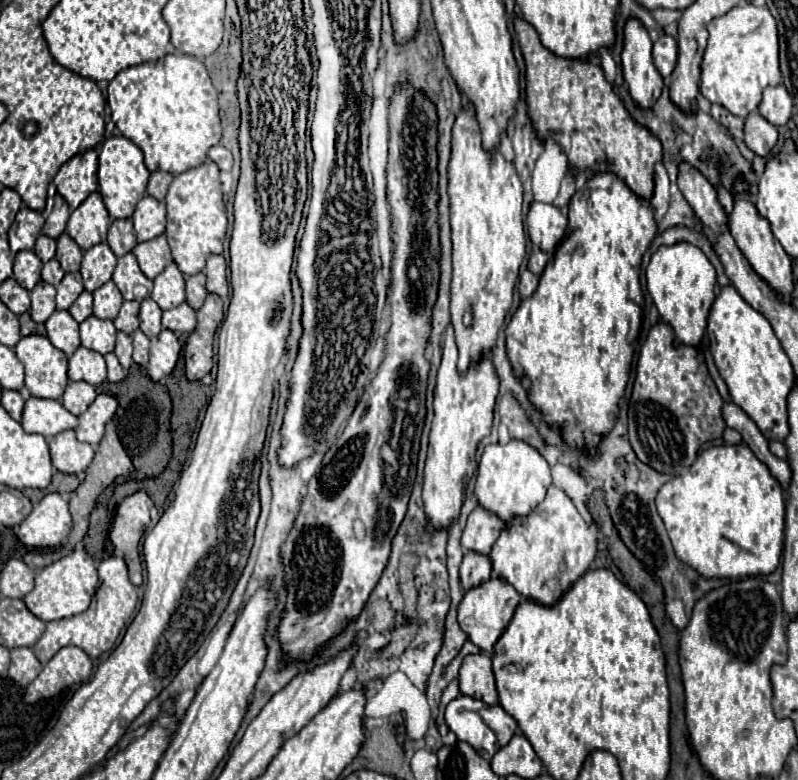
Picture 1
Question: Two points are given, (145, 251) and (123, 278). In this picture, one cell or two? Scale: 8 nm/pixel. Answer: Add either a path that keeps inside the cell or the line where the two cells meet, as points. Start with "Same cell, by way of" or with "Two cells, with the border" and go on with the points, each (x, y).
Two cells, with the border (131, 253), (137, 258), (140, 270), (146, 275), (146, 278), (153, 281)

